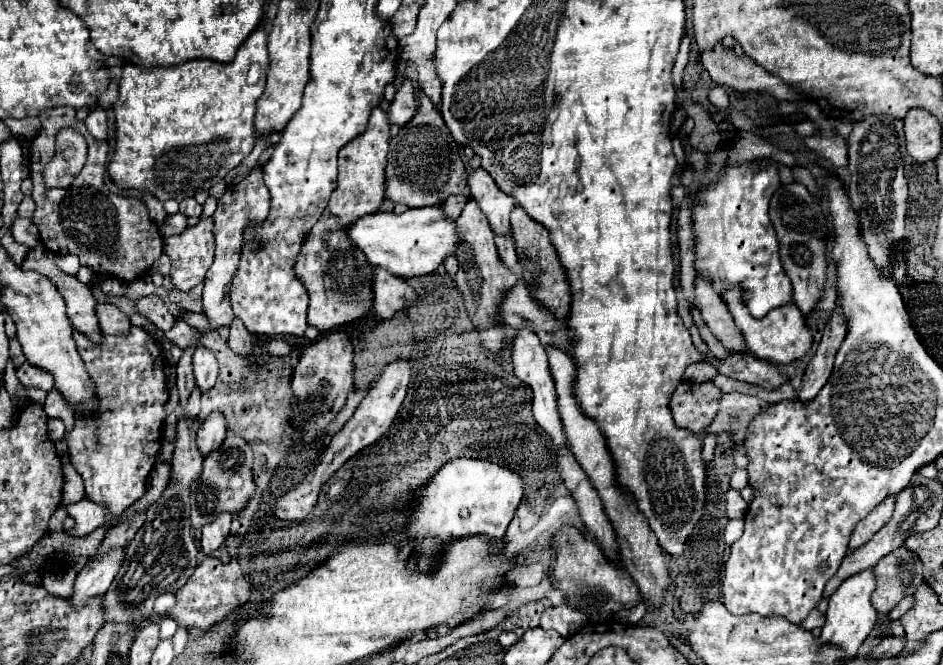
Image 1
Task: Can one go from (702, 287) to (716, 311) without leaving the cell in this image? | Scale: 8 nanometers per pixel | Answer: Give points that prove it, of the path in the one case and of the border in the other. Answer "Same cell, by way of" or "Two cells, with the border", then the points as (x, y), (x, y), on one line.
Same cell, by way of (713, 299)

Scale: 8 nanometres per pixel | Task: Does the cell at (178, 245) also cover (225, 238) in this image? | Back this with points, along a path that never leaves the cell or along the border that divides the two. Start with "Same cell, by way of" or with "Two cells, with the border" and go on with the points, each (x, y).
Two cells, with the border (203, 282), (210, 266), (213, 264), (215, 256), (213, 217)

